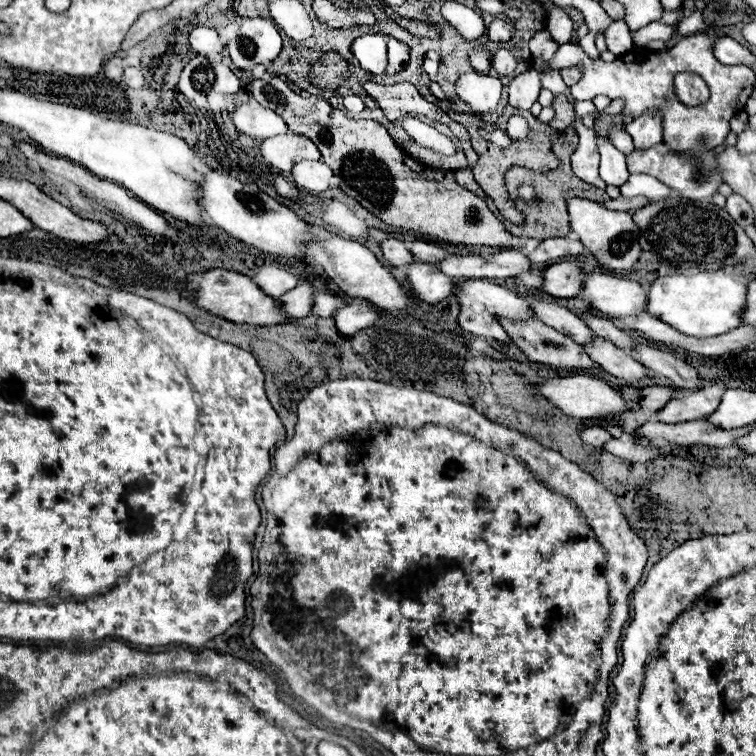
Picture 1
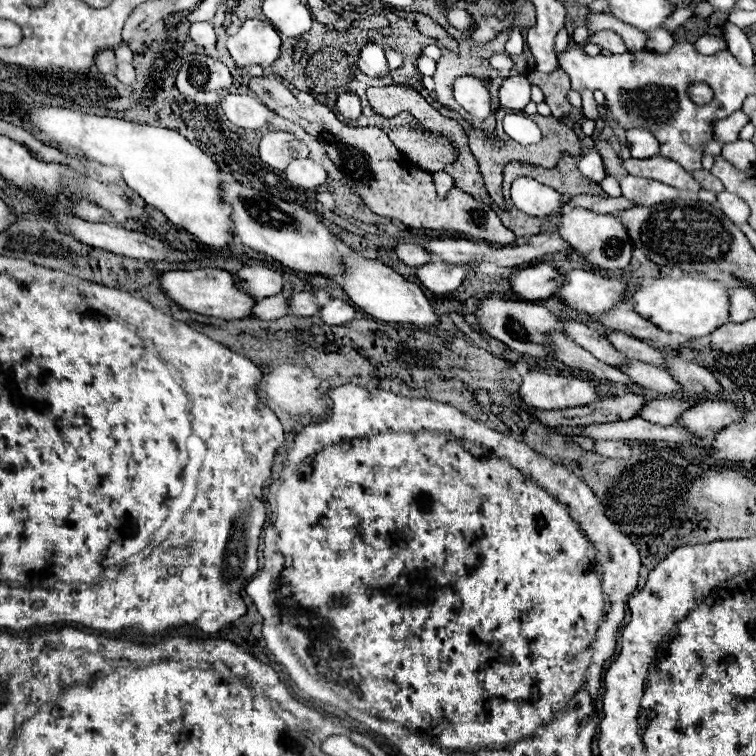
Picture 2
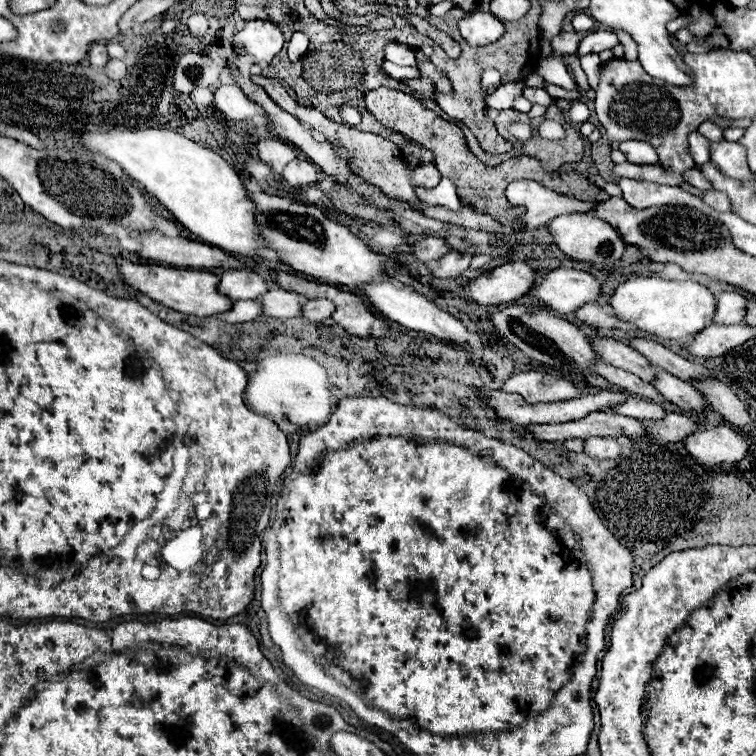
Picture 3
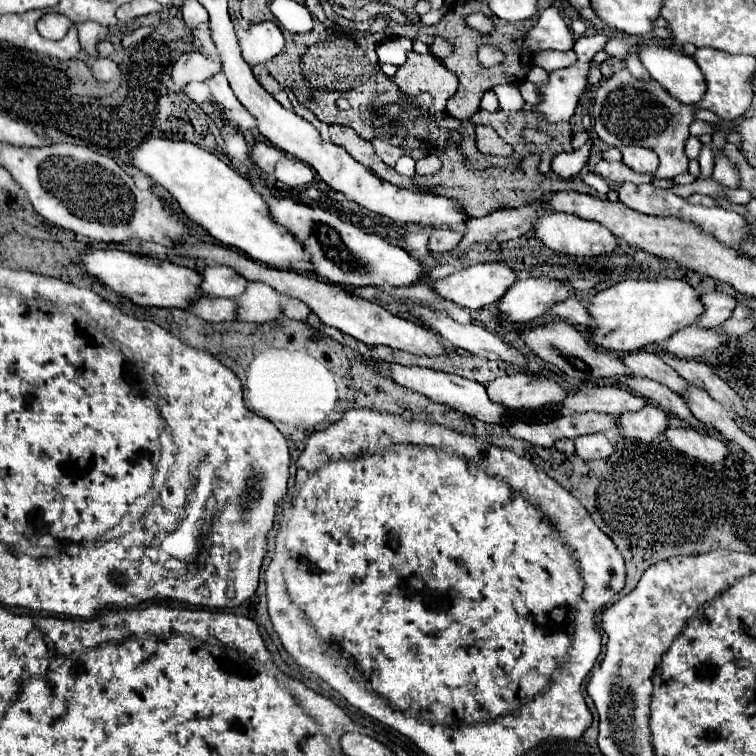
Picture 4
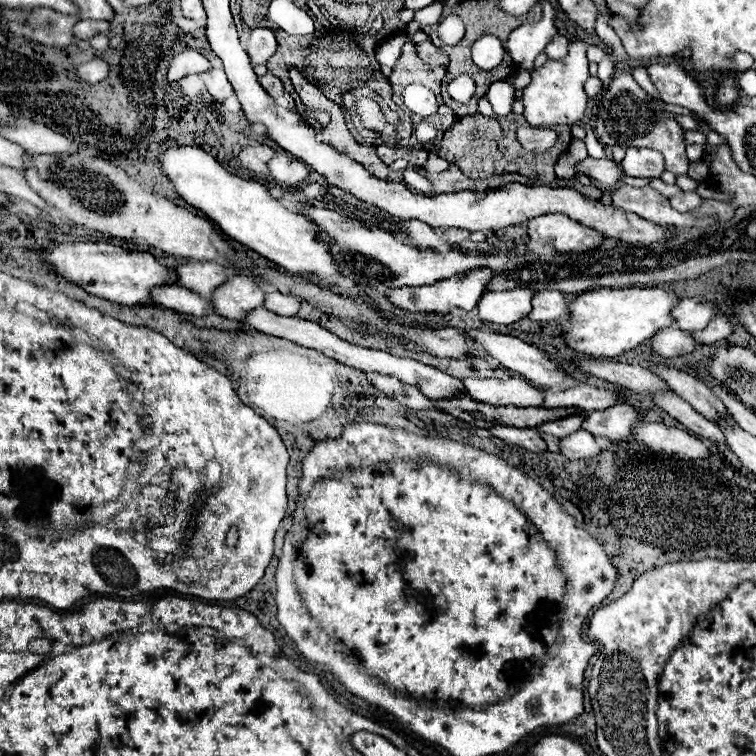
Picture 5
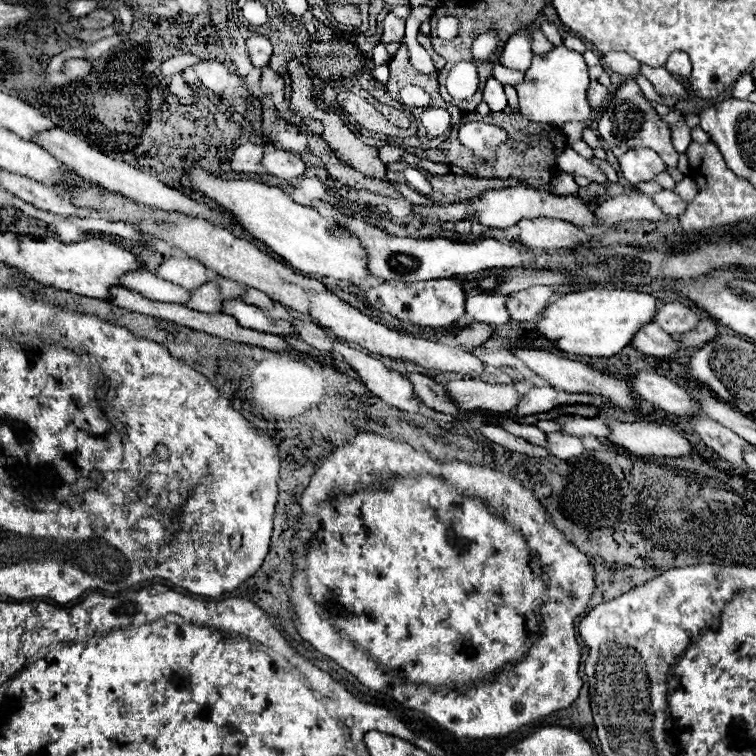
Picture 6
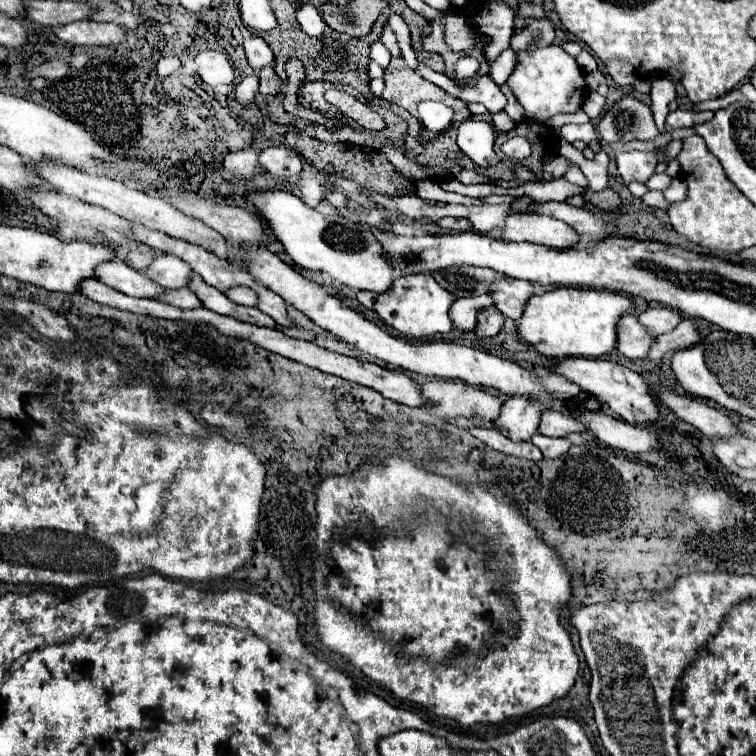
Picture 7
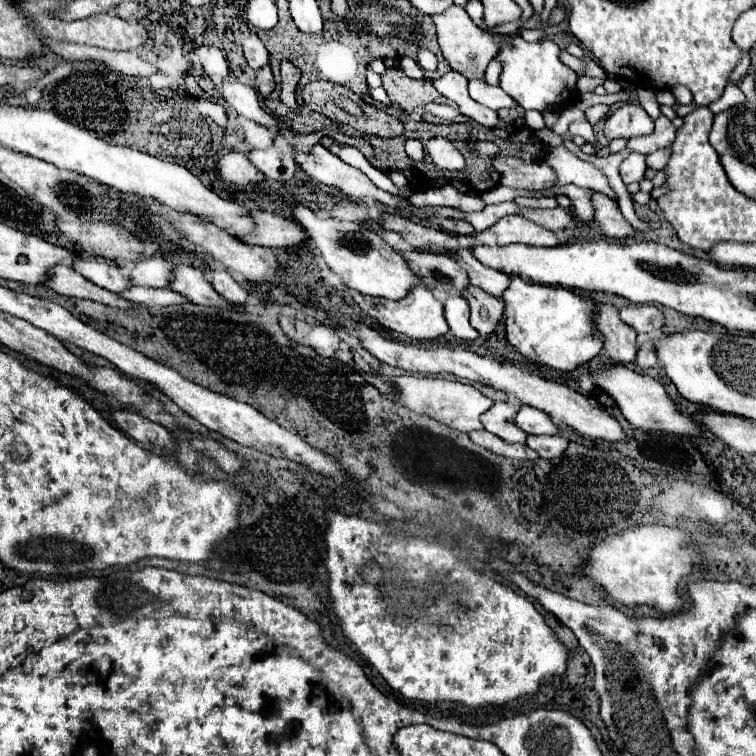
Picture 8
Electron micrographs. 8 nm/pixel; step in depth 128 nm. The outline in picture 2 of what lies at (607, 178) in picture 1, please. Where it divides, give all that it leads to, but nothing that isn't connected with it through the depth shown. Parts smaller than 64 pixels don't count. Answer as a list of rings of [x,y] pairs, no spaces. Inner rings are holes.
[[[582,92],[582,100],[584,100],[584,118],[586,120],[592,120],[592,122],[598,122],[598,104],[594,102],[594,96],[592,92]],[[598,132],[592,134],[592,140],[594,140],[594,146],[598,148],[600,156],[604,158],[606,174],[608,174],[608,176],[614,176],[614,178],[618,178],[618,180],[622,180],[622,178],[628,174],[626,168],[624,168],[624,160],[618,156],[618,152],[616,152]]]

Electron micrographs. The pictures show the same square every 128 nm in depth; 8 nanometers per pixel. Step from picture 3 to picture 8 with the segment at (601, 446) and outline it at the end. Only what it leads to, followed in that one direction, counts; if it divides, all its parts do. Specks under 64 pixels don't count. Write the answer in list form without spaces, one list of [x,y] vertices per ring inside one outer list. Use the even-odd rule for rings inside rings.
[[[528,436],[526,444],[540,454],[540,458],[558,458],[568,446],[568,440],[562,436]]]

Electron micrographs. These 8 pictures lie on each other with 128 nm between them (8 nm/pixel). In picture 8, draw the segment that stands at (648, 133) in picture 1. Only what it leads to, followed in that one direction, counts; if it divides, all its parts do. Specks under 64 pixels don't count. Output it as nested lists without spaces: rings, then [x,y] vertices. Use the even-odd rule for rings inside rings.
[[[638,152],[628,154],[620,164],[620,174],[626,184],[642,182],[644,174],[646,174],[646,156],[638,154]]]

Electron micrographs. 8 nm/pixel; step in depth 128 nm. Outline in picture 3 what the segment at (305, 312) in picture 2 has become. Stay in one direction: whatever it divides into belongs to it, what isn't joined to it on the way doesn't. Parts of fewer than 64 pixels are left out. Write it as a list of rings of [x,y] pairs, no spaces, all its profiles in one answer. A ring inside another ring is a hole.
[[[274,288],[266,292],[264,296],[260,296],[260,300],[264,304],[264,316],[274,316],[274,318],[302,316],[302,306],[306,302],[304,296],[282,288]]]

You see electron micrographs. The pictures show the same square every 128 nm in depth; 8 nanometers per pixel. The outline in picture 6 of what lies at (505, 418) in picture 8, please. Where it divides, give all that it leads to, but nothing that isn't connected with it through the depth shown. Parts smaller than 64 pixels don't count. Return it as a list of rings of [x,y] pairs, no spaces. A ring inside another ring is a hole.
[[[542,386],[542,388],[532,388],[530,392],[526,392],[518,408],[512,412],[522,412],[522,416],[526,416],[526,412],[548,412],[550,408],[556,408],[562,404],[594,404],[594,396],[568,394],[552,386]]]

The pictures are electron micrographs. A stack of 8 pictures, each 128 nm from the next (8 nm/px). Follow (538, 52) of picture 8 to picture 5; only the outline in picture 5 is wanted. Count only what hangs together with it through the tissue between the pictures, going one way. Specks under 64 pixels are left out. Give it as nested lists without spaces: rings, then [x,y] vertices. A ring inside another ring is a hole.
[[[572,40],[568,46],[568,56],[564,60],[548,60],[542,68],[532,70],[532,82],[524,88],[524,116],[534,128],[548,128],[556,124],[574,124],[584,116],[588,96],[584,92],[584,82],[588,80],[588,58],[586,48],[590,44],[584,40]]]

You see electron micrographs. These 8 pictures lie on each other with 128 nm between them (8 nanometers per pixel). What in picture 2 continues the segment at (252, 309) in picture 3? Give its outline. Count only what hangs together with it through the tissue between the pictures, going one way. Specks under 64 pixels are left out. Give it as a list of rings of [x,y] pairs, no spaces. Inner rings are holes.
[[[280,292],[276,296],[258,300],[256,306],[254,306],[254,318],[260,318],[260,320],[276,320],[276,318],[288,316],[288,310],[290,310],[290,300],[288,300],[286,294]]]

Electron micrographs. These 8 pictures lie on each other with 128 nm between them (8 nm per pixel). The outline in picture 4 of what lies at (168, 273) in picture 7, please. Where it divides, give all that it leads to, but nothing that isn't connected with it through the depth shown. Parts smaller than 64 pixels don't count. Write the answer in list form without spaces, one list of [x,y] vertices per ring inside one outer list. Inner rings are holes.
[[[208,266],[206,270],[200,272],[204,276],[202,282],[202,292],[212,298],[238,298],[244,294],[248,280],[234,272],[232,268],[222,268],[222,266]]]

